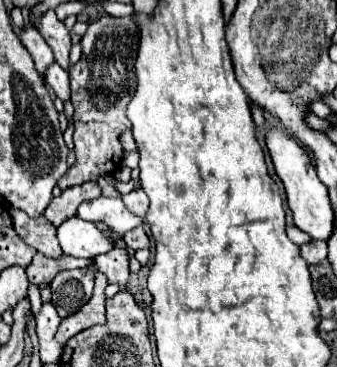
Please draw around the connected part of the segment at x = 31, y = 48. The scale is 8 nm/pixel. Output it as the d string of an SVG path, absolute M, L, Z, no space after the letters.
M28 25L28 27L18 35L18 39L22 41L22 45L24 45L24 47L28 49L28 53L32 55L36 69L42 71L42 75L44 75L48 63L54 63L54 55L52 55L52 51L50 51L48 43L44 41L44 37L42 37L32 25Z

